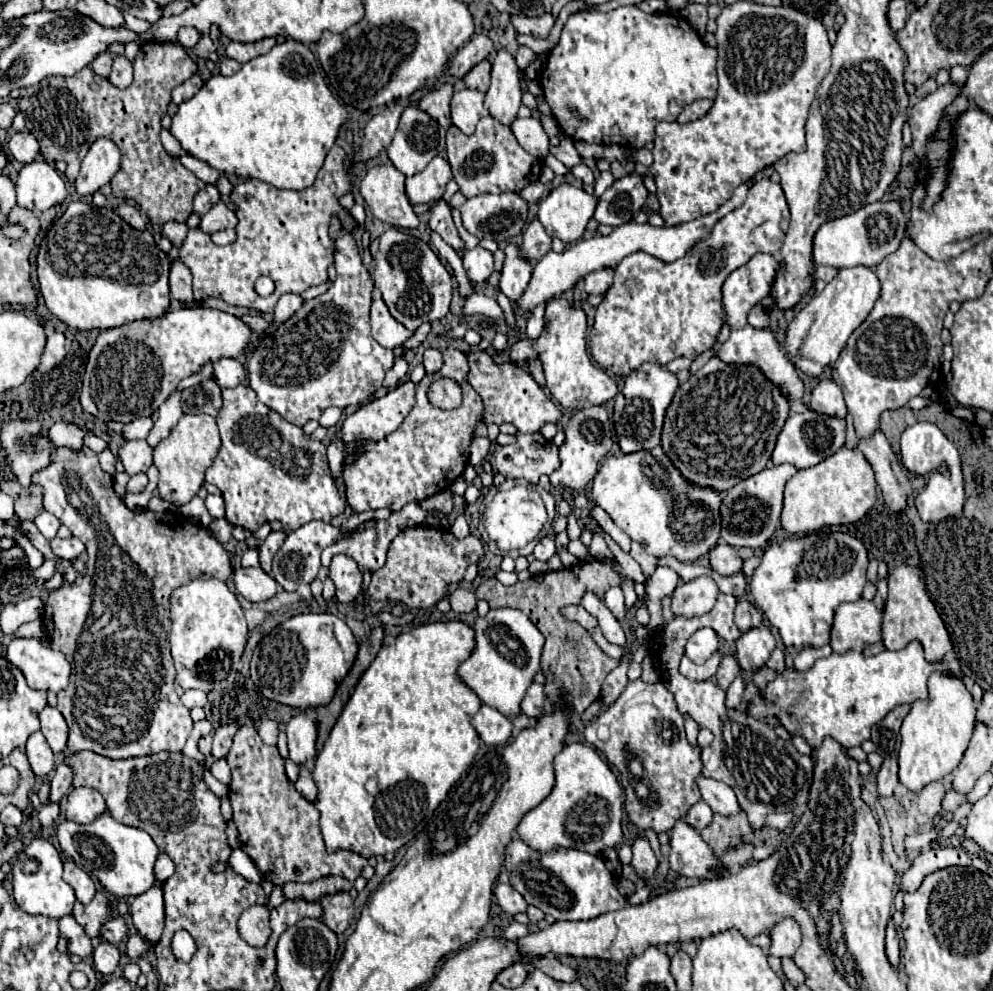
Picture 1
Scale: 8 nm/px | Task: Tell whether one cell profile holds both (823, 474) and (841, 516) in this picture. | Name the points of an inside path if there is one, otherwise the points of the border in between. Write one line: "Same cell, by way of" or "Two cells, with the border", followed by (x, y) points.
Same cell, by way of (834, 496)

